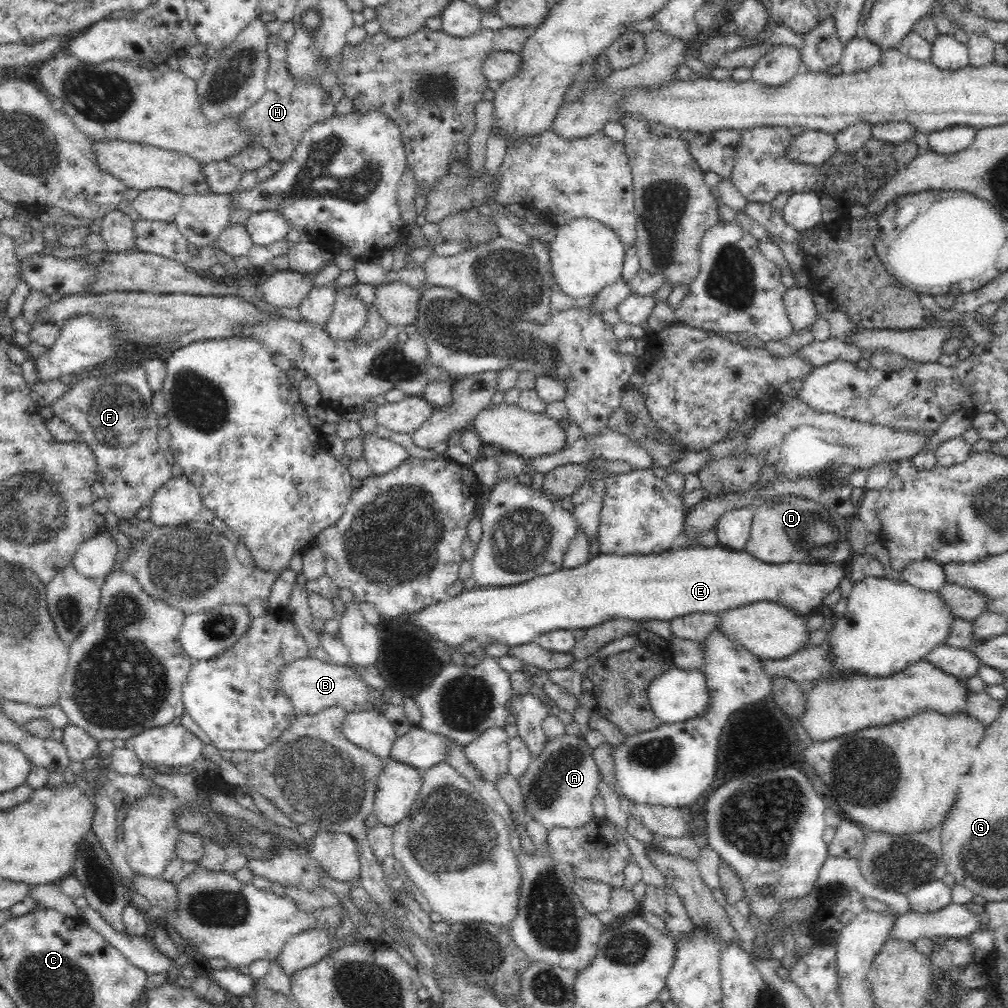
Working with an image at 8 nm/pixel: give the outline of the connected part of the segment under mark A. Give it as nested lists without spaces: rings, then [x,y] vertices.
[[[569,734],[554,737],[538,756],[532,757],[526,772],[517,779],[525,799],[525,814],[549,832],[556,827],[575,829],[585,826],[593,818],[592,800],[599,794],[598,775],[593,749],[586,740]]]

